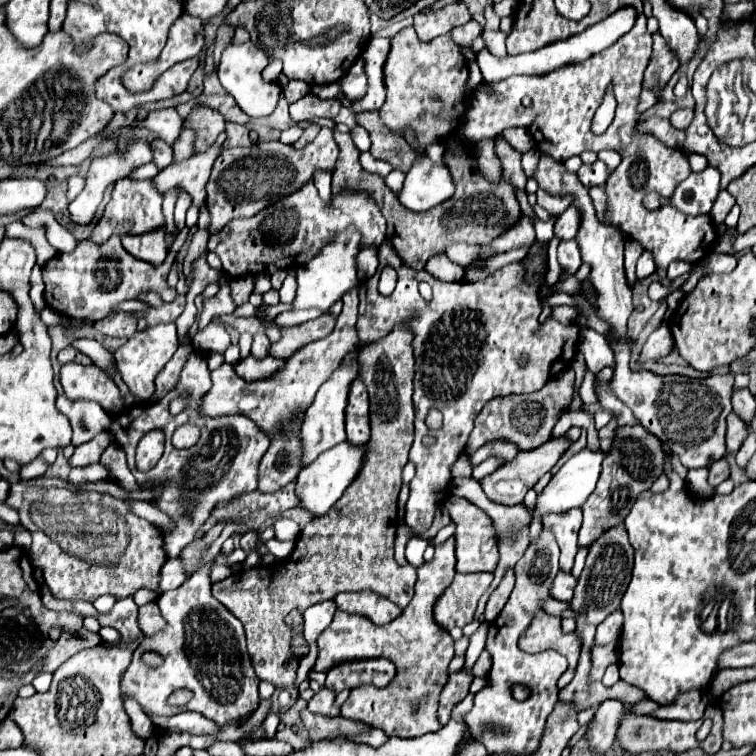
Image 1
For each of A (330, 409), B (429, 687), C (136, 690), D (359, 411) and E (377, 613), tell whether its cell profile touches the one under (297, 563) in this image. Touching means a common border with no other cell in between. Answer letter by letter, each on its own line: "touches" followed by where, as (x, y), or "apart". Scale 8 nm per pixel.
A: touches (358, 367)
B: touches (414, 589)
C: touches (243, 628)
D: touches (368, 407)
E: touches (373, 592)

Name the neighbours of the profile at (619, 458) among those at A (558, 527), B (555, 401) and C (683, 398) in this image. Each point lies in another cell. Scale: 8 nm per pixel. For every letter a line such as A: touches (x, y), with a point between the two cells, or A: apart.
A: touches (580, 527)
B: apart
C: touches (651, 432)

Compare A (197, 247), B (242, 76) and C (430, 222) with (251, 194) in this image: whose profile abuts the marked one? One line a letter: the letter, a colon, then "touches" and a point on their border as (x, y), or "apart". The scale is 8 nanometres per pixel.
A: touches (208, 219)
B: apart
C: touches (339, 150)

